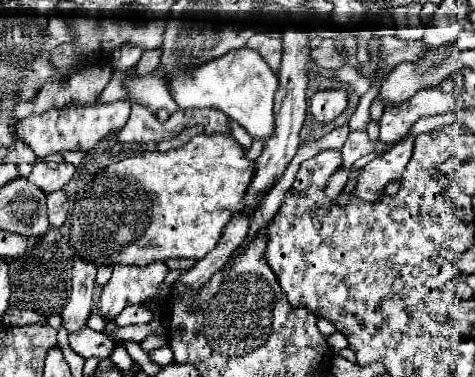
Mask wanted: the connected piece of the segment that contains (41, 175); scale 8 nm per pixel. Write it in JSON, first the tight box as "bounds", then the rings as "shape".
{"bounds":[28,159,76,193],"shape":[[[40,159],[34,167],[32,167],[32,173],[28,175],[28,181],[38,185],[44,193],[54,193],[58,189],[62,189],[74,175],[76,167],[72,163],[58,163],[56,169],[50,169],[48,167],[48,161]]]}

